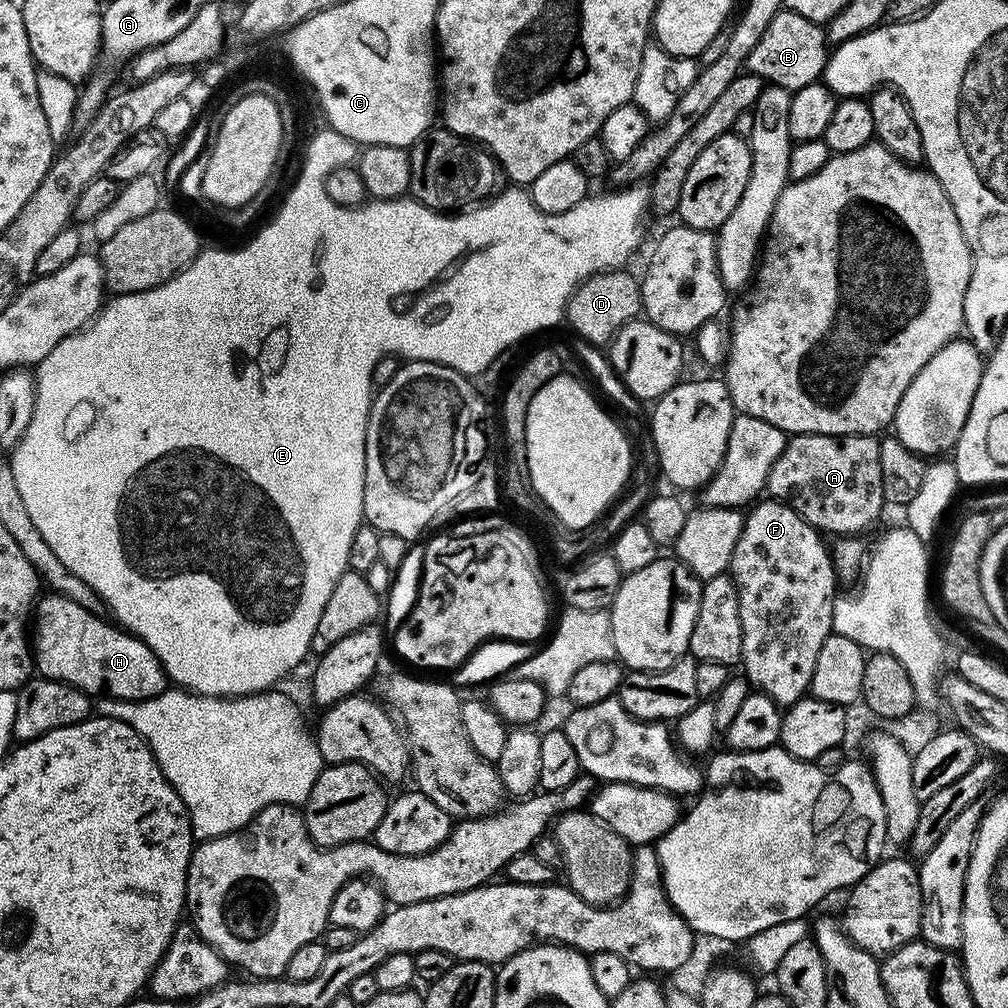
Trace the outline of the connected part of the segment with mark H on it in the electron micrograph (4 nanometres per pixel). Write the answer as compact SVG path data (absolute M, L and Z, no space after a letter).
M41 595L34 609L34 631L30 636L35 671L43 679L61 680L63 684L80 688L93 698L149 700L162 694L169 687L170 681L152 647L123 627L115 623L107 624L104 618L103 615L78 606L78 602L70 602L70 598L65 596Z

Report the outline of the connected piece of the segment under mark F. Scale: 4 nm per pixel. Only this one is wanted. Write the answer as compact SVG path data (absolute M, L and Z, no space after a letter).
M773 498L764 499L747 509L730 565L730 575L738 592L738 618L742 618L740 664L742 674L755 691L763 692L776 704L791 706L809 695L822 642L833 635L838 577L829 545L824 545L825 537L788 504Z

